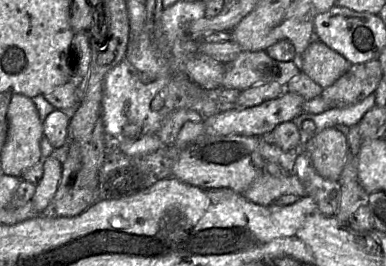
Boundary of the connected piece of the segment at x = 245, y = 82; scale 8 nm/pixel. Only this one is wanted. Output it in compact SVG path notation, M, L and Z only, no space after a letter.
M266 50L243 51L233 61L224 64L227 68L221 88L241 92L254 85L270 82L286 88L288 82L302 72L298 60L278 61L271 58Z

